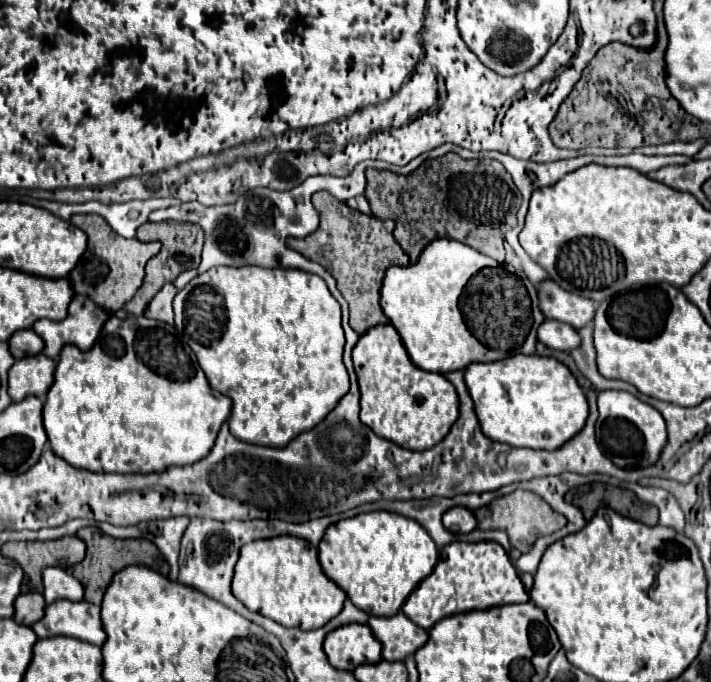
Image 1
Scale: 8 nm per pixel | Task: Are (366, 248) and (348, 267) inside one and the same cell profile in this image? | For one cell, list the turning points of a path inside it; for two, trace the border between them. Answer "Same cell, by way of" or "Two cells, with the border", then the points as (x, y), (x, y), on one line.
Same cell, by way of (369, 266)

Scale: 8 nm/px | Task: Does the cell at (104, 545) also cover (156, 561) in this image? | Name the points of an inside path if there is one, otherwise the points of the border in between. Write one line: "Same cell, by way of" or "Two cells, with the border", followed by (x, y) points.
Same cell, by way of (129, 556)

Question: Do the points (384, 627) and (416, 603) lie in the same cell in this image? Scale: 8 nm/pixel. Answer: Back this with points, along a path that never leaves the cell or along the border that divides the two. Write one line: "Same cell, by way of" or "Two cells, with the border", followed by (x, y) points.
Two cells, with the border (400, 611), (403, 611), (413, 622), (415, 622), (415, 624), (418, 624), (419, 626), (421, 626), (421, 628), (424, 628), (426, 631), (428, 631)

